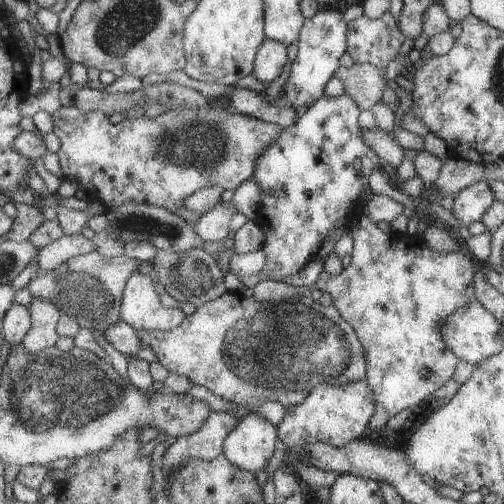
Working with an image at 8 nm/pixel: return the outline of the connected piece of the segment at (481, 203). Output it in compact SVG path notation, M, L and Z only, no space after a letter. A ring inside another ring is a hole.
M486 181L474 182L455 194L451 214L467 226L480 221L494 202L490 185Z

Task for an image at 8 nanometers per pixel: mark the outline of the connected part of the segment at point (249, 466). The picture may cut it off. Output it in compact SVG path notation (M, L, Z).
M257 412L242 416L224 439L223 453L236 468L255 473L264 470L276 450L276 428Z

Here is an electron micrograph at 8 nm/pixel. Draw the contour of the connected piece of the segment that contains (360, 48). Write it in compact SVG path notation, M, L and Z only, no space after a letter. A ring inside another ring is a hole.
M390 10L377 19L359 16L348 24L348 54L355 64L373 64L383 72L390 60L400 58L404 52L400 46L405 40L405 34L400 30L399 21L394 18Z

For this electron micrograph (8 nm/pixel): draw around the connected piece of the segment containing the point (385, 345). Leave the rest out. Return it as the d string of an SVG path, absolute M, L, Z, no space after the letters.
M365 214L351 223L350 231L353 238L350 264L336 275L323 271L312 287L332 296L333 305L342 313L344 320L355 328L364 348L367 348L367 383L375 395L375 412L369 433L381 430L401 410L416 406L420 400L454 378L459 357L448 348L440 329L442 322L452 312L474 301L476 266L467 253L436 252L428 248L418 234L408 235L394 230L384 233Z

